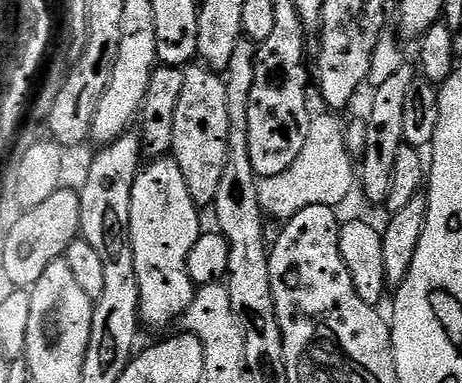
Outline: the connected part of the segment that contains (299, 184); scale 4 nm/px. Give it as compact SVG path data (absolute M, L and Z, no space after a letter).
M324 113L328 115L320 115L311 120L308 124L308 132L306 133L306 145L302 145L302 153L298 153L298 157L294 161L294 165L290 165L290 169L286 169L286 173L278 173L274 177L266 177L260 179L258 185L258 201L260 208L264 210L265 216L272 215L279 221L287 221L293 219L298 213L302 213L302 209L310 209L310 205L326 205L333 209L339 208L339 203L344 203L351 193L352 187L357 186L358 171L354 166L354 157L348 152L346 145L345 120L340 120L341 116L336 113Z

